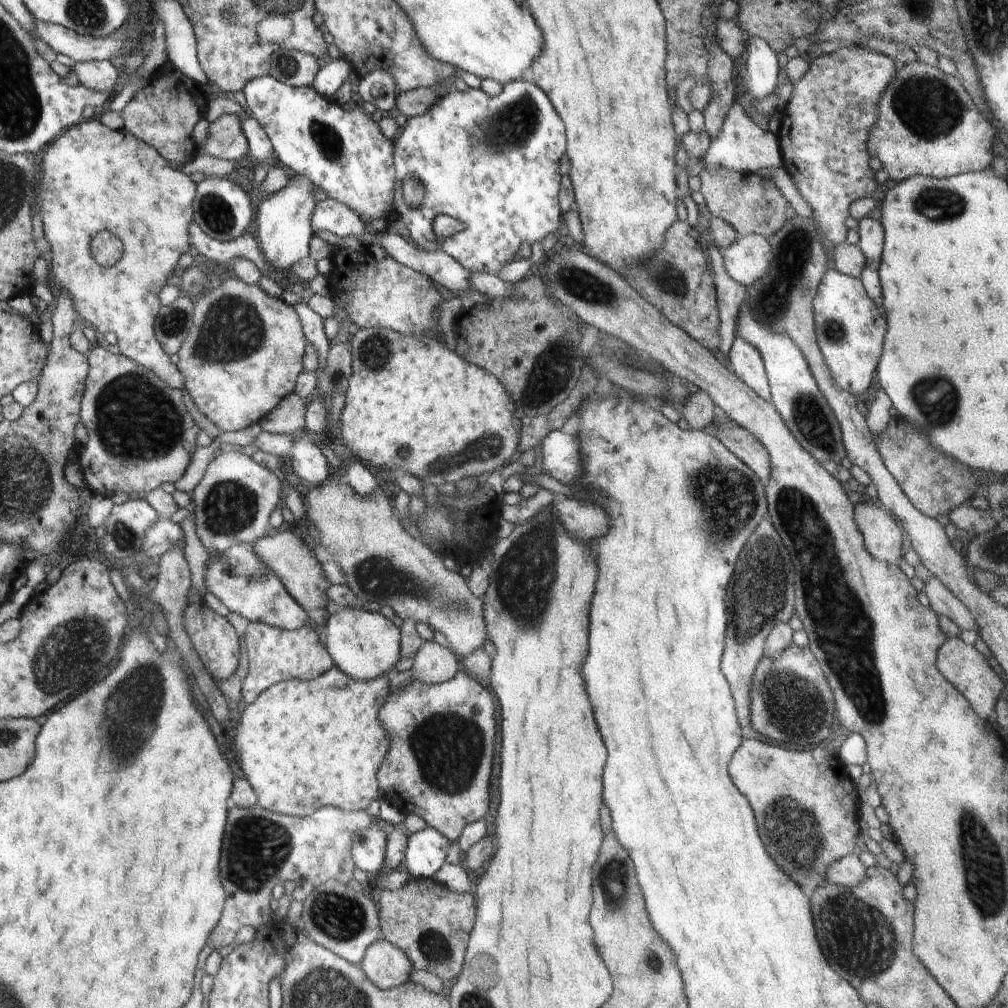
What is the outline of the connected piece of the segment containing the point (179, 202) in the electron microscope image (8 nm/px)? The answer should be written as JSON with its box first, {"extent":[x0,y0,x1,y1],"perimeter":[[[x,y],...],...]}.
{"extent":[38,118,195,390],"perimeter":[[[91,118],[76,124],[76,127],[70,128],[68,132],[64,132],[54,143],[51,148],[42,154],[39,159],[40,168],[40,197],[38,198],[38,209],[42,210],[42,237],[46,240],[46,244],[50,244],[50,279],[55,284],[55,289],[66,289],[75,302],[75,310],[78,313],[79,321],[86,323],[90,330],[100,330],[100,332],[113,333],[118,339],[120,353],[123,356],[135,361],[148,371],[154,372],[155,376],[169,388],[175,390],[184,390],[184,378],[168,355],[162,349],[162,346],[155,338],[155,326],[161,302],[159,301],[159,293],[163,286],[169,282],[170,274],[178,269],[178,258],[181,254],[191,252],[192,246],[189,244],[187,227],[193,221],[192,200],[195,198],[195,186],[188,174],[184,174],[175,166],[168,165],[158,152],[152,146],[148,146],[146,141],[139,140],[125,129],[110,130],[104,126],[98,119]]]}

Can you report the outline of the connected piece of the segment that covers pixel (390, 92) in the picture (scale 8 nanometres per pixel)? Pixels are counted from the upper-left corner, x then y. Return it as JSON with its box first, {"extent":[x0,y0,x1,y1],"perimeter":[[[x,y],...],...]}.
{"extent":[354,71,395,112],"perimeter":[[[373,71],[361,78],[360,85],[354,87],[354,96],[360,102],[370,102],[378,112],[388,112],[395,108],[395,81],[386,71]]]}

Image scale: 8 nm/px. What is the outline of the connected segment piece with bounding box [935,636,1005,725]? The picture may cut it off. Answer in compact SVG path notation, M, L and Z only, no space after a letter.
M948 636L940 646L935 666L944 679L948 680L948 683L951 683L966 698L981 720L990 725L996 724L995 705L1005 684L1001 676L994 672L984 655L973 645L965 644L960 637Z

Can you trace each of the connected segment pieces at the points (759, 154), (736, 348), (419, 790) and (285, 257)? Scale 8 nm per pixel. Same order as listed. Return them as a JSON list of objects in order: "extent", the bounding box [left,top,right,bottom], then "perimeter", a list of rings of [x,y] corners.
[{"extent":[703,101,781,174],"perimeter":[[[738,101],[726,114],[717,136],[709,140],[707,152],[703,155],[706,167],[726,168],[738,173],[767,174],[781,166],[781,153],[775,134],[762,131],[748,116]]]},{"extent":[728,334,771,402],"perimeter":[[[738,334],[728,355],[733,374],[759,398],[765,402],[771,400],[768,380],[758,350]]]},{"extent":[376,668,496,842],"perimeter":[[[460,668],[454,678],[450,680],[442,681],[436,684],[426,684],[426,682],[420,682],[418,678],[412,676],[412,672],[398,672],[395,669],[387,672],[388,675],[388,698],[386,702],[380,706],[380,712],[378,712],[378,720],[382,724],[382,728],[386,730],[388,738],[388,752],[386,753],[383,763],[378,769],[376,780],[378,780],[378,788],[384,789],[384,794],[389,793],[389,798],[393,798],[394,801],[400,802],[400,810],[404,815],[408,815],[411,812],[418,814],[422,820],[426,821],[428,827],[435,828],[445,836],[449,841],[456,842],[462,834],[463,828],[471,822],[484,819],[488,808],[490,808],[490,772],[492,772],[492,756],[494,756],[494,738],[496,738],[496,720],[494,714],[496,714],[496,704],[492,700],[490,695],[490,689],[482,686],[480,682],[476,682],[466,670]]]},{"extent":[256,176,315,272],"perimeter":[[[302,176],[291,178],[290,183],[279,192],[269,196],[258,206],[256,230],[258,247],[265,262],[277,272],[289,271],[300,260],[309,256],[309,243],[314,234],[311,230],[311,213],[315,208],[311,190],[314,187]]]}]

